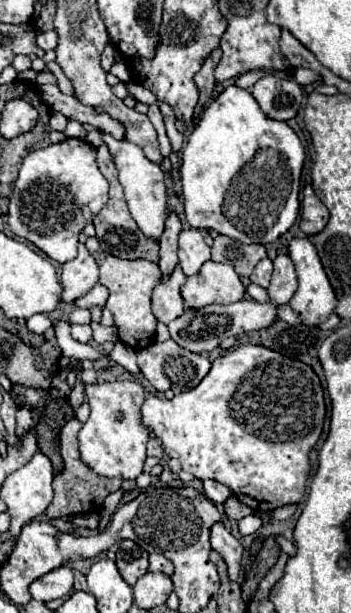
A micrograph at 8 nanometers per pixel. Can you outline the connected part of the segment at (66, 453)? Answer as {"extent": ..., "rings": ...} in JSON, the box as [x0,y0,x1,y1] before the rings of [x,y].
{"extent":[46,419,122,519],"rings":[[[70,419],[60,433],[60,453],[64,459],[64,471],[60,475],[54,477],[54,501],[50,503],[50,507],[46,509],[46,515],[50,519],[66,519],[72,515],[88,515],[94,511],[102,509],[104,499],[118,491],[122,485],[122,479],[110,479],[110,477],[102,477],[96,475],[92,469],[88,469],[88,465],[84,465],[84,461],[80,459],[80,451],[78,451],[78,433],[82,429],[82,423],[76,419]]]}

